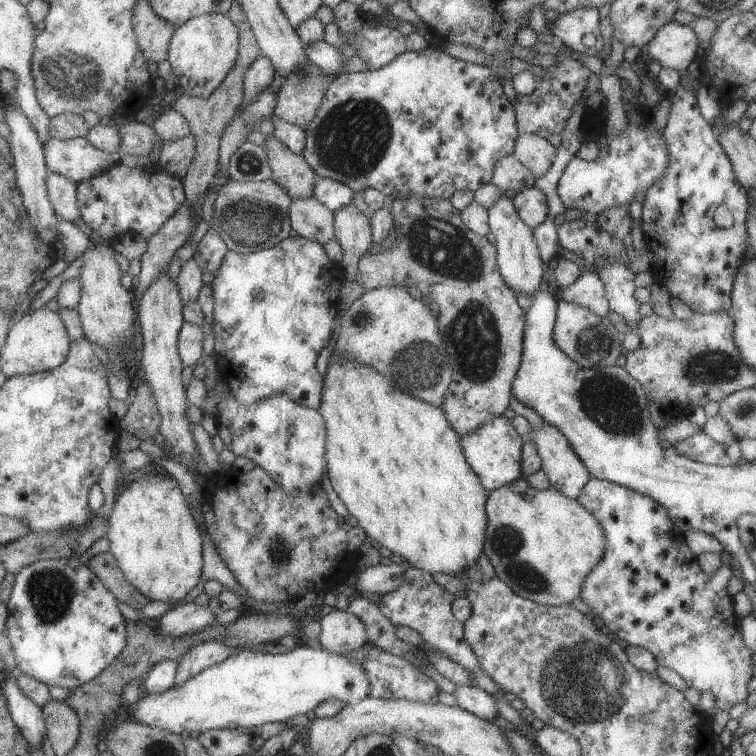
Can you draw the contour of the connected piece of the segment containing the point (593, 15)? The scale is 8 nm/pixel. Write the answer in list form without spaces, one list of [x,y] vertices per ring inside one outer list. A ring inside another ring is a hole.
[[[596,8],[573,11],[560,15],[556,22],[546,20],[558,43],[565,44],[576,53],[597,56],[603,48],[601,19]]]

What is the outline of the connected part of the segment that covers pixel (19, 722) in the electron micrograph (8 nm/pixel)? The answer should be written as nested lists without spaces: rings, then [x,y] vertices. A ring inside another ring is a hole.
[[[10,676],[2,687],[11,720],[32,749],[40,749],[47,736],[43,708],[21,692],[17,680]]]

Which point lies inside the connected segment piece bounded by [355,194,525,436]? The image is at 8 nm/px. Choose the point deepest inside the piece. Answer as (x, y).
(482, 325)

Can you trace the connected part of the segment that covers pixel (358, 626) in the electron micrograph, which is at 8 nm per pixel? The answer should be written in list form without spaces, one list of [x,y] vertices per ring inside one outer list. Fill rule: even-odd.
[[[336,608],[321,620],[322,648],[344,655],[369,642],[364,624],[347,611]]]

